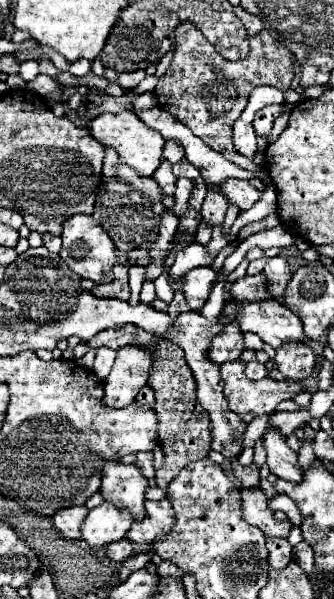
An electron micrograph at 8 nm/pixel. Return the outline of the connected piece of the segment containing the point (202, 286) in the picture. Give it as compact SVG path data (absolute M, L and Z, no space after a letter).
M194 267L180 279L176 279L176 281L170 279L170 285L174 291L178 291L178 289L184 291L190 311L202 311L204 303L210 297L214 277L216 277L216 273L210 267Z

